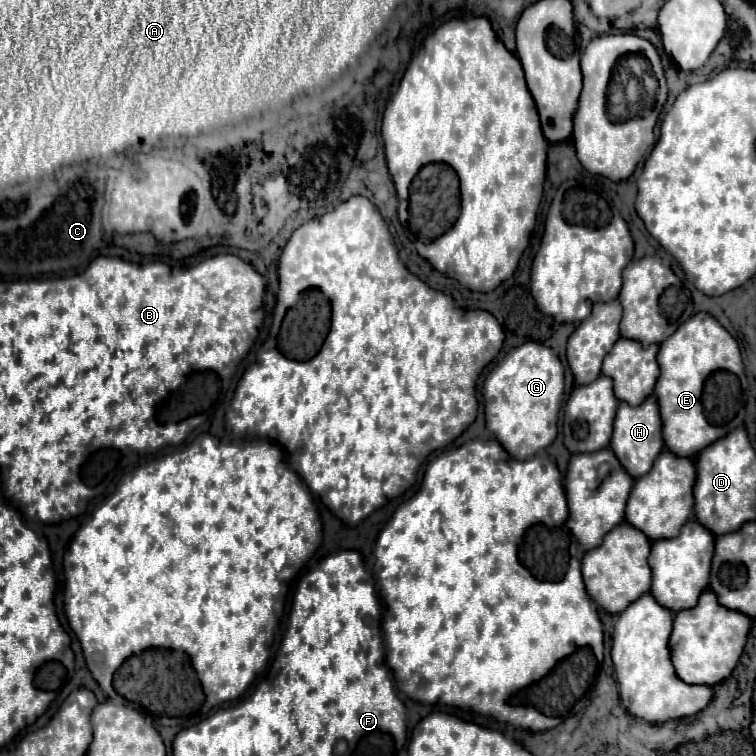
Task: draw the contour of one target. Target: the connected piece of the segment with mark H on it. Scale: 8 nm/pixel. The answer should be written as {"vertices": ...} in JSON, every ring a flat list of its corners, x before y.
{"vertices":[[649,397,639,407,629,407,627,403,619,405,617,417,615,417,615,423,613,423,613,435,611,435,611,445,609,447,615,453,615,457,619,459,619,463,623,465,623,469,633,479,643,477,651,469,655,457,659,457,659,453,663,451,661,419,659,419,659,409,657,409,655,397]]}

